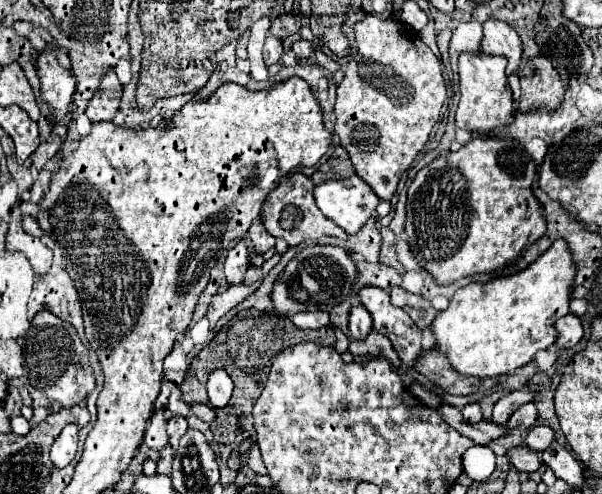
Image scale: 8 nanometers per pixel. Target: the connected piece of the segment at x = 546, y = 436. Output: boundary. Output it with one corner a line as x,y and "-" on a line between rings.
536,425
526,435
526,445
530,445
536,451
544,451
554,441
554,431
546,425

